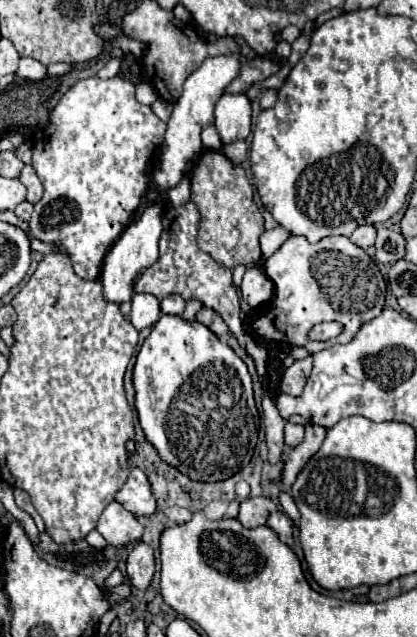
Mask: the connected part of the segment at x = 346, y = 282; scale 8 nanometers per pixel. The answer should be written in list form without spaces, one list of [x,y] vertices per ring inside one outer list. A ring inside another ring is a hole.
[[[290,235],[284,245],[266,259],[264,271],[274,283],[274,297],[266,315],[250,321],[254,335],[264,341],[304,347],[310,353],[318,353],[336,343],[348,343],[362,323],[378,317],[384,309],[386,281],[366,251],[348,237],[324,237],[318,243],[308,243],[304,237]],[[330,321],[342,325],[338,337],[328,341],[308,339],[314,325]]]

